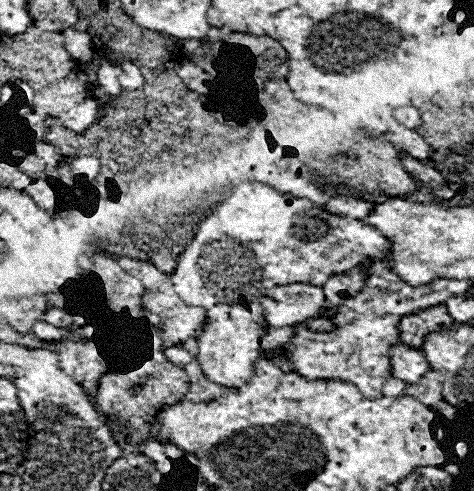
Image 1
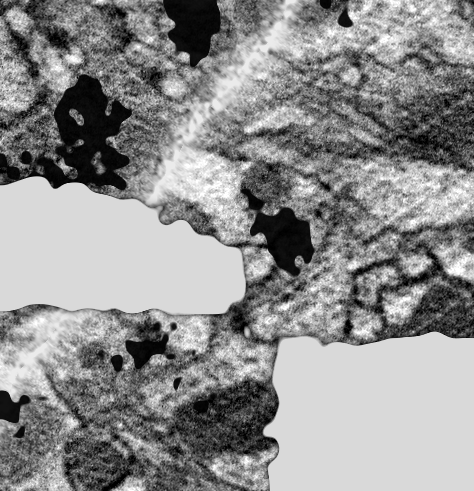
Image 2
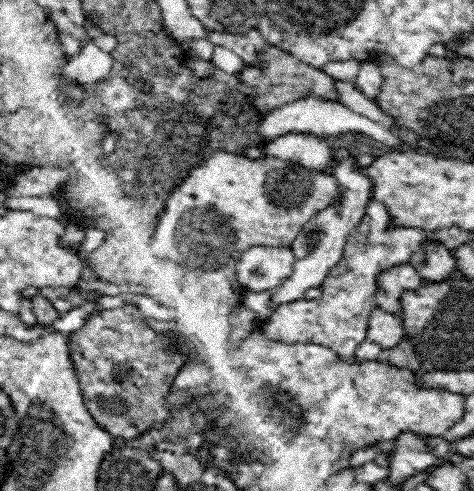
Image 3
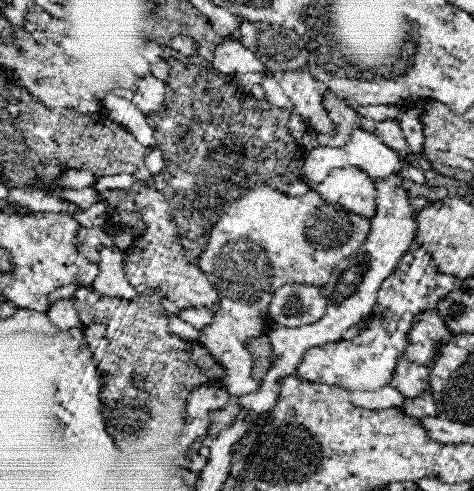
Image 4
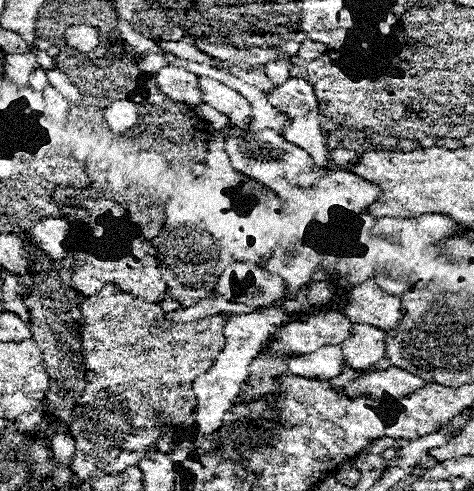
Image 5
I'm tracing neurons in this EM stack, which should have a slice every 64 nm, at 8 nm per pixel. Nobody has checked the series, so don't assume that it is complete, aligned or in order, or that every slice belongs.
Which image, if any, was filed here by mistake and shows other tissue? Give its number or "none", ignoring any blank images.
none

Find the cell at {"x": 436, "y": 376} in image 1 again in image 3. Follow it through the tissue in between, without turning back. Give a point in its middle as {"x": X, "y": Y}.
{"x": 401, "y": 357}

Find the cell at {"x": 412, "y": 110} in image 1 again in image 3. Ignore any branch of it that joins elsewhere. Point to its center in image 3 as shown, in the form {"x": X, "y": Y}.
{"x": 368, "y": 80}

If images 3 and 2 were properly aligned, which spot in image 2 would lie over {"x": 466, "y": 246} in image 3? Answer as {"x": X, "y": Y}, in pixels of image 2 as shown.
{"x": 446, "y": 244}

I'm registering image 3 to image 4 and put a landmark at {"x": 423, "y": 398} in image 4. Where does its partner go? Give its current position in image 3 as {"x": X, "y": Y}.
{"x": 399, "y": 351}

